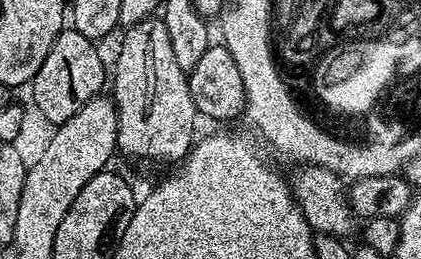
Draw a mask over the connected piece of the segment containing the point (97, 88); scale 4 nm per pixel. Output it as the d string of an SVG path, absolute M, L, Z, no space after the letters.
M73 27L64 28L63 32L57 35L57 39L53 43L53 47L49 51L49 55L45 55L45 63L41 63L41 67L37 71L37 75L29 82L29 90L31 89L31 97L35 100L35 105L39 108L39 113L47 121L52 121L52 126L58 127L64 125L69 118L77 115L77 111L81 111L81 107L85 107L85 103L89 103L89 99L100 96L104 92L103 84L108 84L109 69L103 66L103 57L99 54L100 46L89 40L85 35L81 35Z

